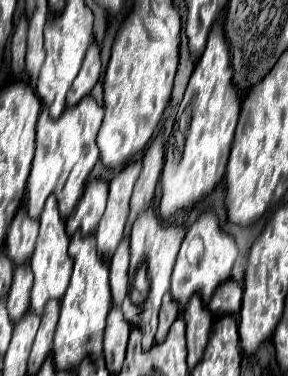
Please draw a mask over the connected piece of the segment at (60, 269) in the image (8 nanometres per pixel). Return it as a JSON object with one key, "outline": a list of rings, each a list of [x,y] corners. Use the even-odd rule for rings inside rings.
{"outline":[[[50,194],[42,216],[40,216],[40,234],[36,240],[36,250],[32,254],[30,260],[32,272],[34,272],[34,286],[32,286],[32,304],[30,308],[38,314],[44,312],[44,306],[48,300],[62,300],[68,282],[70,282],[70,274],[72,274],[72,260],[68,256],[68,234],[64,228],[64,220],[58,214],[58,204],[56,204],[56,196]]]}

